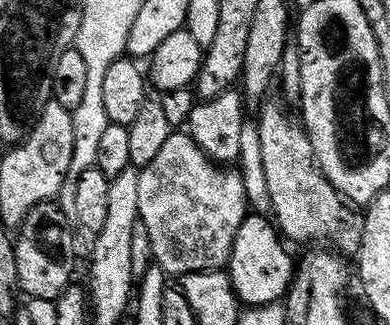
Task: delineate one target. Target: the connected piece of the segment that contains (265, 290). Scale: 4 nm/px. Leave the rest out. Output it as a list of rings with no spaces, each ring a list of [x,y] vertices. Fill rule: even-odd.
[[[249,213],[245,215],[242,225],[238,225],[238,233],[234,233],[234,245],[230,249],[230,257],[226,264],[228,279],[241,304],[248,307],[263,307],[283,300],[288,294],[288,285],[294,274],[294,255],[287,251],[285,240],[278,234],[278,228],[271,218]]]

